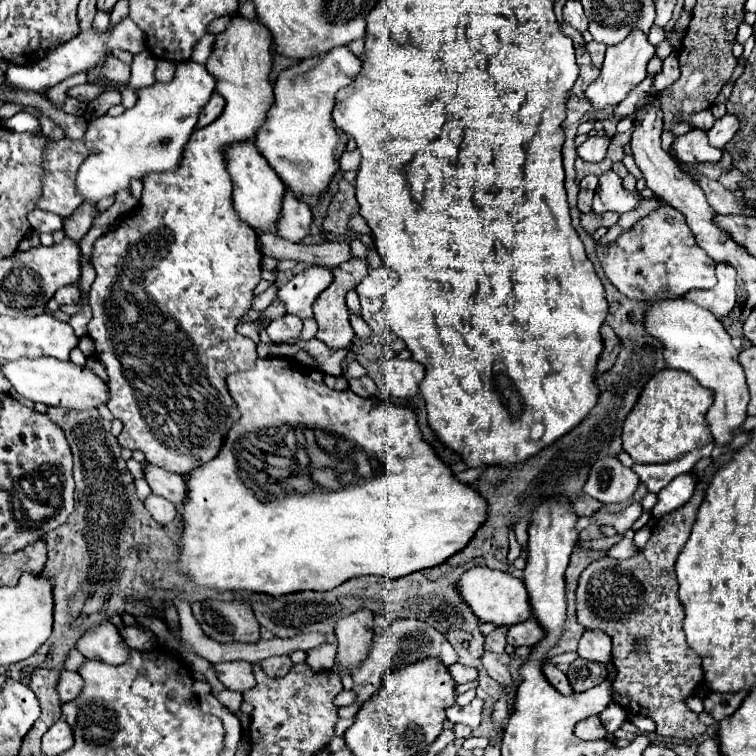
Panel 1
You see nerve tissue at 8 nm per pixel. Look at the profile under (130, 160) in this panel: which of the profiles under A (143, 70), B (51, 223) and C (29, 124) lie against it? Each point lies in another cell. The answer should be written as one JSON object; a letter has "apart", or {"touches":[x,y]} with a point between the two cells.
{"A":{"touches":[145,86]},"B":"apart","C":"apart"}

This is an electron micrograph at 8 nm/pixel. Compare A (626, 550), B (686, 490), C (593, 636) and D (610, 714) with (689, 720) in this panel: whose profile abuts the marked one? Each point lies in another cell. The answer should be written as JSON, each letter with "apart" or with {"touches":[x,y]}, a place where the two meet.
{"A":{"touches":[622,559]},"B":{"touches":[681,505]},"C":{"touches":[607,635]},"D":{"touches":[620,706]}}

